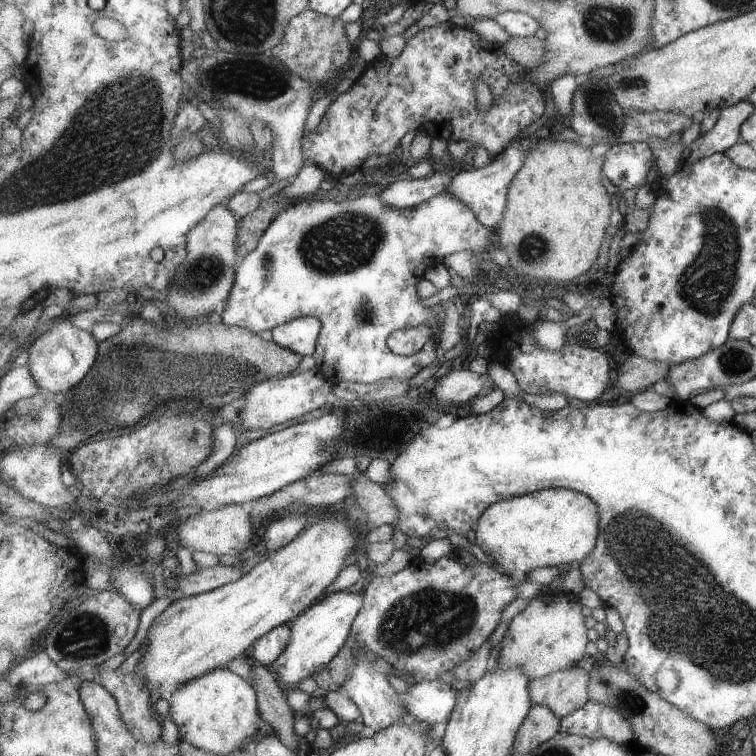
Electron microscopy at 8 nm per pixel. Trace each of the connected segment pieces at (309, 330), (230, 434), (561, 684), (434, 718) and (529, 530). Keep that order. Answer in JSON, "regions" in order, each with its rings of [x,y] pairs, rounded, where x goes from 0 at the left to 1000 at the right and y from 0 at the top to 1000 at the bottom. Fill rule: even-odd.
{"regions":[[[[399,419],[362,435],[360,451],[402,472],[417,468],[425,439],[426,430],[419,421]]],[[[288,560],[283,575],[286,583],[283,601],[271,611],[271,616],[258,619],[258,624],[255,624],[258,638],[261,638],[261,634],[269,634],[282,627],[308,604],[311,590],[313,590],[313,567],[316,566],[319,563],[315,561]]],[[[757,882],[705,899],[704,925],[706,933],[728,935],[745,952],[780,929],[778,889]]],[[[560,901],[541,906],[534,926],[537,942],[549,951],[575,960],[597,951],[606,929],[606,915],[583,901]]],[[[725,647],[647,669],[628,701],[628,720],[643,731],[649,745],[676,762],[693,762],[729,749],[751,751],[751,746],[771,742],[787,726],[794,704],[792,688],[791,668],[774,653],[751,647]]]]}

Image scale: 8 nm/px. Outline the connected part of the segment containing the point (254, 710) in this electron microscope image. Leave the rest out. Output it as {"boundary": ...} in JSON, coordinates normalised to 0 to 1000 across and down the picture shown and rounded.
{"boundary":[[[288,882],[254,898],[231,913],[224,929],[224,948],[233,958],[239,979],[287,999],[306,999],[337,983],[347,956],[336,909],[303,882]]]}

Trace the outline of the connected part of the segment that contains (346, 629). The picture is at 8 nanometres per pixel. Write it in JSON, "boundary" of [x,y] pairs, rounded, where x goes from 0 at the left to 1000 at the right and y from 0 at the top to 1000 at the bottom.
{"boundary":[[[462,780],[446,782],[430,787],[385,825],[386,841],[378,862],[374,862],[360,880],[377,911],[393,913],[401,899],[411,897],[425,881],[438,876],[451,862],[480,802],[480,783],[474,786]]]}

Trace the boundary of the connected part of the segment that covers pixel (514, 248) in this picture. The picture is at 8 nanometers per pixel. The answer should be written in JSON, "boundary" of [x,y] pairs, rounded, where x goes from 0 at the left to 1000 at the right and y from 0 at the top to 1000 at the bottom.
{"boundary":[[[729,183],[705,196],[694,218],[676,241],[672,272],[657,306],[657,323],[673,340],[675,352],[687,366],[708,368],[725,381],[750,377],[784,354],[815,274],[812,262],[798,246],[798,205],[790,208],[786,201],[787,197],[771,190],[771,185],[755,189]]]}

